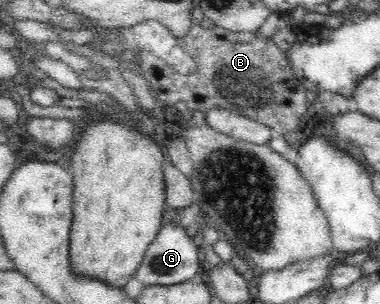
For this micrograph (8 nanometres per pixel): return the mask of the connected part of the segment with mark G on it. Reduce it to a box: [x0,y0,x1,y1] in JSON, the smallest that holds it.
[135,224,202,286]

